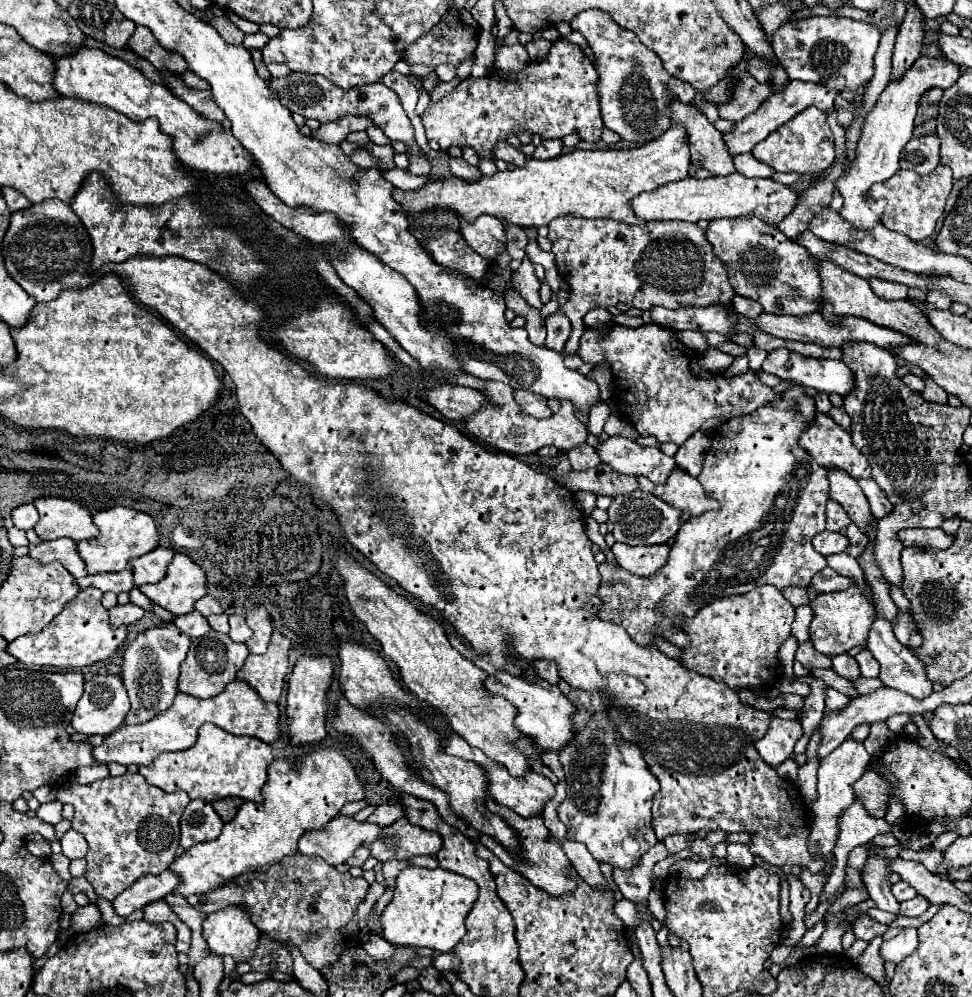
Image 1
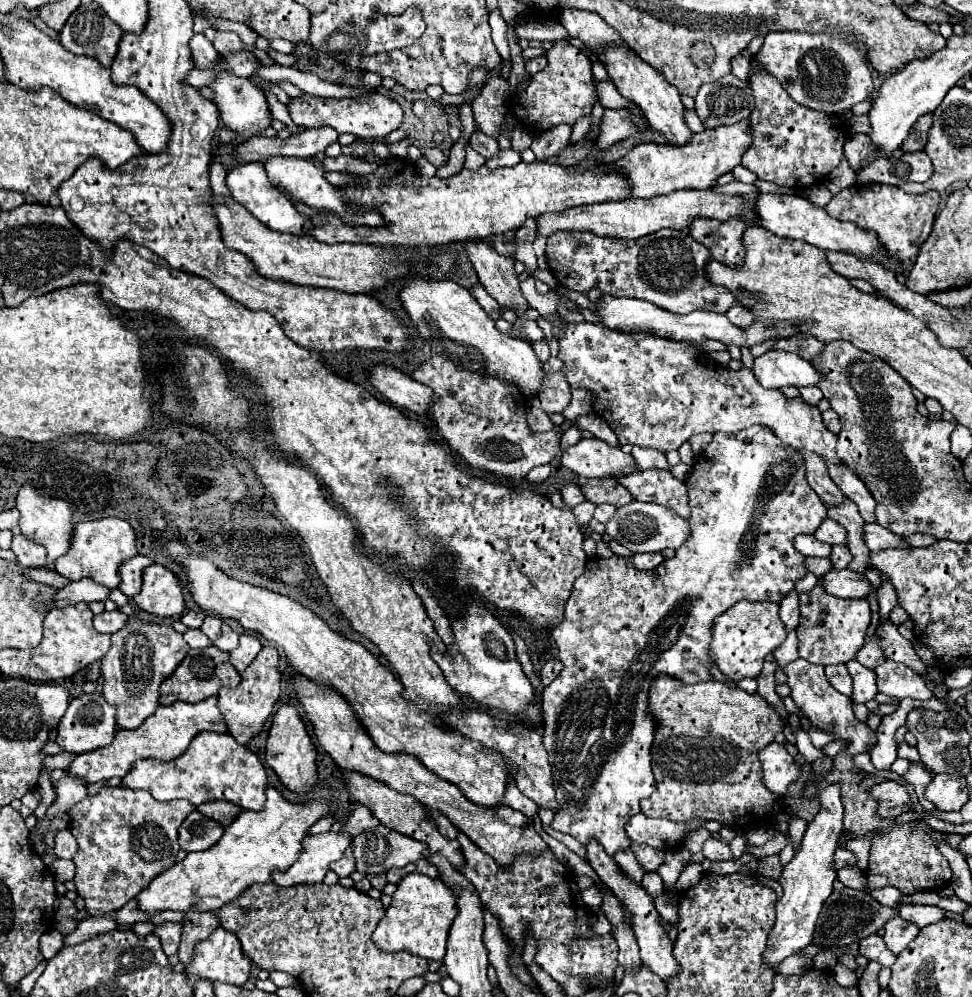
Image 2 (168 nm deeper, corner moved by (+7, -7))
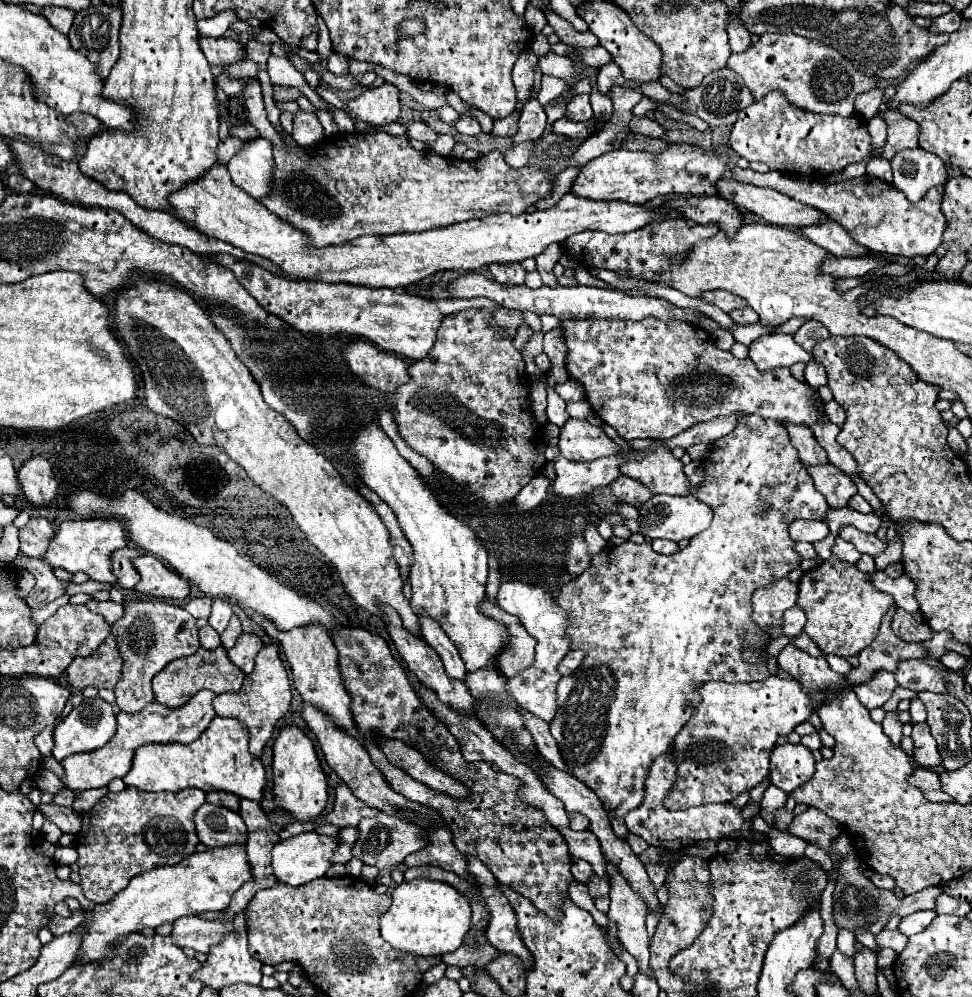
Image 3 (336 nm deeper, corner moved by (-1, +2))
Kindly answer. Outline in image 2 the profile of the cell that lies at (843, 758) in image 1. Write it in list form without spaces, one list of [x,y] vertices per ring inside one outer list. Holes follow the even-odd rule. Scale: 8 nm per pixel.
[[[837,783],[825,785],[819,791],[819,813],[807,825],[801,849],[795,853],[791,863],[783,867],[783,879],[779,879],[783,897],[777,901],[777,921],[769,933],[767,951],[763,953],[765,963],[773,969],[777,969],[785,957],[795,955],[813,941],[815,921],[823,909],[825,899],[833,891],[833,881],[837,879],[837,871],[833,869],[833,853],[837,851],[837,839],[843,833],[843,813],[845,809],[841,803],[841,787],[837,787]]]

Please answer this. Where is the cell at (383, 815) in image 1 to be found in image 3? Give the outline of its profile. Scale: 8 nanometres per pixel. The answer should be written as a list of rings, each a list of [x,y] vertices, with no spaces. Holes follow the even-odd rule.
[[[339,784],[335,788],[333,810],[317,824],[333,824],[333,826],[345,828],[345,826],[357,826],[361,818],[373,818],[377,814],[379,814],[377,808],[367,806],[365,802],[355,798],[353,792],[345,784]]]

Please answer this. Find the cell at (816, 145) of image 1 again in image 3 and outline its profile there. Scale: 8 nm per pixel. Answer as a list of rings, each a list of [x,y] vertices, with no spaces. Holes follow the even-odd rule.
[[[771,92],[765,100],[743,108],[733,124],[729,140],[731,148],[749,162],[765,162],[771,170],[803,176],[841,172],[849,164],[863,162],[873,150],[867,124],[857,116],[841,118],[803,112],[801,108],[791,106],[781,92]]]

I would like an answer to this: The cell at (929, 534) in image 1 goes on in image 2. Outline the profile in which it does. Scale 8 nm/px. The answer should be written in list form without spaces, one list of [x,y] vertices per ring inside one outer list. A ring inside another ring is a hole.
[[[867,523],[865,525],[865,543],[871,551],[881,551],[881,549],[905,549],[909,547],[903,537],[891,533],[889,529],[883,529],[877,523]]]

